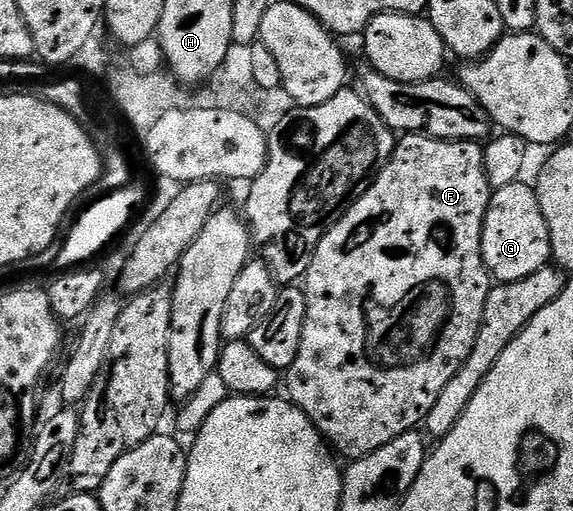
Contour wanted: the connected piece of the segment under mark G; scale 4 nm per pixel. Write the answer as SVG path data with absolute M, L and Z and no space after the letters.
M521 180L492 191L492 199L482 228L482 256L489 275L503 284L534 276L534 272L553 261L550 228L542 216L542 204L535 189Z

